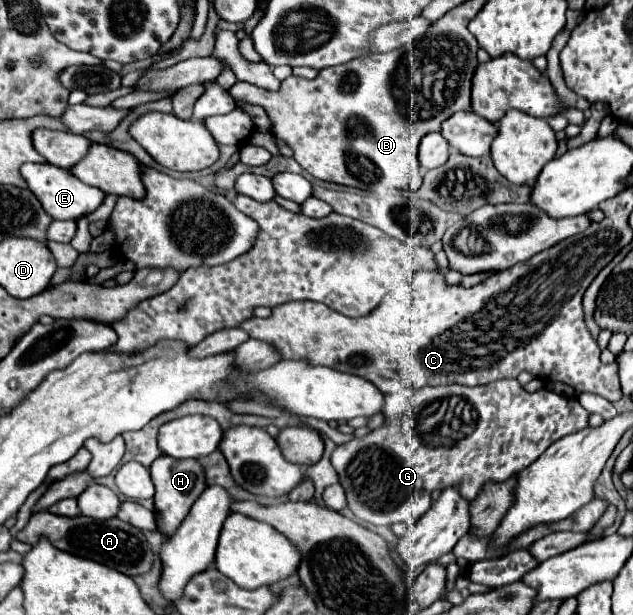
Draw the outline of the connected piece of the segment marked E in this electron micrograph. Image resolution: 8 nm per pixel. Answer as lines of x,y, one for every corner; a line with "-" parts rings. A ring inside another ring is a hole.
25,163
21,167
21,175
23,175
27,187
31,189
31,193
41,201
43,209
53,219
79,219
79,217
85,217
91,211
95,211
105,199
105,193
101,193
99,189
77,181
69,171
59,169
55,165
49,165
49,163
43,163
43,165

